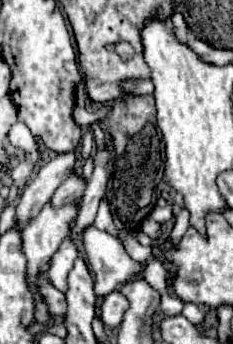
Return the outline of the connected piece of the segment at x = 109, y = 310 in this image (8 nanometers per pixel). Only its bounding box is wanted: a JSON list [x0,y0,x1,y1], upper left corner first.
[100,291,128,327]

